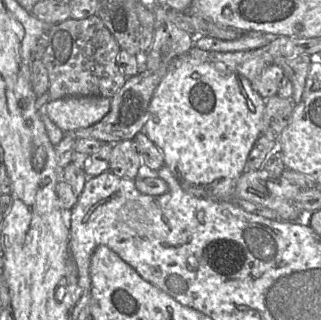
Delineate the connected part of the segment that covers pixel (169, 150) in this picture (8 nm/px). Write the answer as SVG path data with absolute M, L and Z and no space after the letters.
M173 61L172 69L160 81L152 96L148 109L148 117L143 128L143 132L162 151L164 155L165 166L170 169L171 173L179 183L180 187L186 193L189 193L197 198L235 204L248 213L265 217L270 220L278 220L279 218L275 211L260 204L244 200L236 196L237 181L245 171L246 160L254 143L262 134L262 120L264 117L265 100L266 99L260 96L259 93L253 89L251 83L247 78L232 71L229 71L226 68L216 68L208 63L191 64L188 61Z

